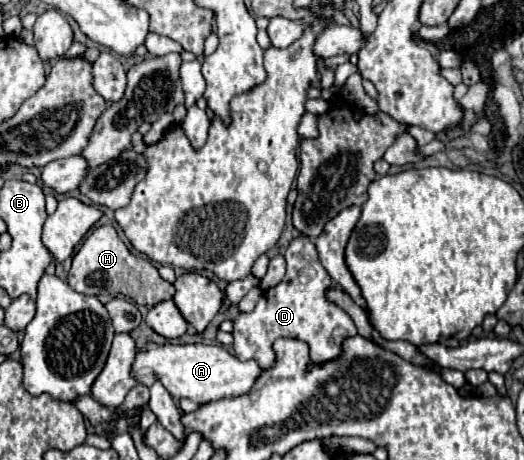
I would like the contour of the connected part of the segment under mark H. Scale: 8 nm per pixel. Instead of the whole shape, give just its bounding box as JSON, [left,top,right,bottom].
[68,225,174,307]

